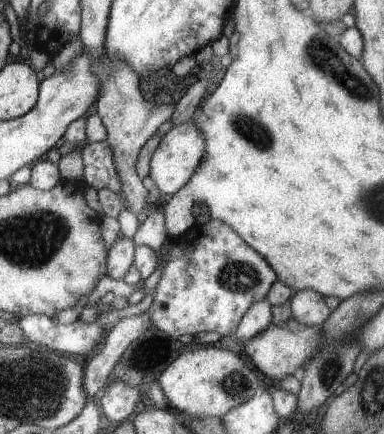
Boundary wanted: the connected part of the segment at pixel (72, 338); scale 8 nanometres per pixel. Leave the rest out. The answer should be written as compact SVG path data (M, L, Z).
M33 314L19 318L25 339L68 355L90 355L104 337L99 323L82 323L78 318L70 325L57 325L51 317Z

